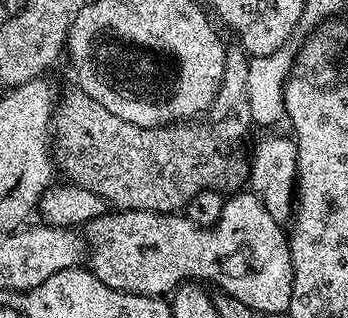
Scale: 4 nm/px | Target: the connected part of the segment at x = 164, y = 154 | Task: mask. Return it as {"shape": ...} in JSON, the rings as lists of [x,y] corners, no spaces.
{"shape":[[[72,91],[65,98],[60,98],[59,104],[55,109],[55,120],[51,126],[52,136],[55,138],[55,165],[58,170],[61,169],[66,173],[68,180],[80,188],[86,188],[87,191],[94,192],[108,203],[114,210],[124,211],[126,209],[146,209],[147,211],[155,211],[156,213],[177,213],[184,210],[185,204],[195,195],[199,195],[199,191],[204,189],[220,189],[222,191],[237,191],[248,182],[249,167],[244,160],[241,161],[237,157],[228,157],[225,152],[219,148],[218,142],[215,140],[212,132],[204,124],[201,123],[178,123],[175,125],[160,125],[154,129],[147,127],[135,127],[135,123],[127,123],[123,119],[119,119],[115,115],[111,115],[111,111],[107,111],[107,107],[103,107],[103,103],[95,103],[95,99],[91,99],[86,93],[80,91]]]}

